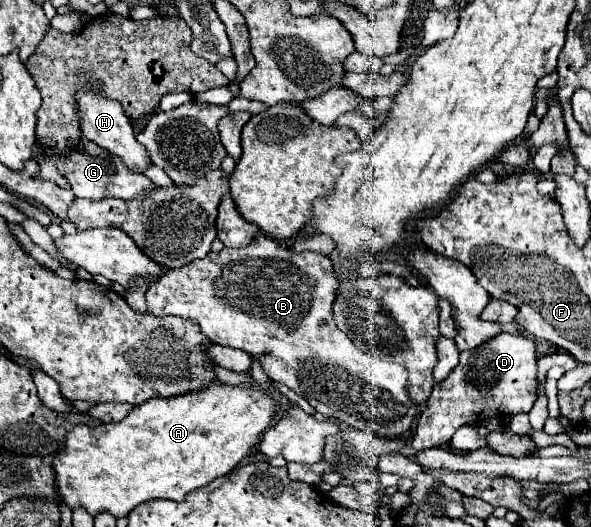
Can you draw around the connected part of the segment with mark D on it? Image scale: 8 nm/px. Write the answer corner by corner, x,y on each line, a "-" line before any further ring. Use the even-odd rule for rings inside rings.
503,333
475,351
461,351
459,365
443,383
435,383
431,397
421,411
411,447
431,449
451,441
461,425
477,425
483,419
505,419
529,413
537,399
537,355
535,343
523,335

